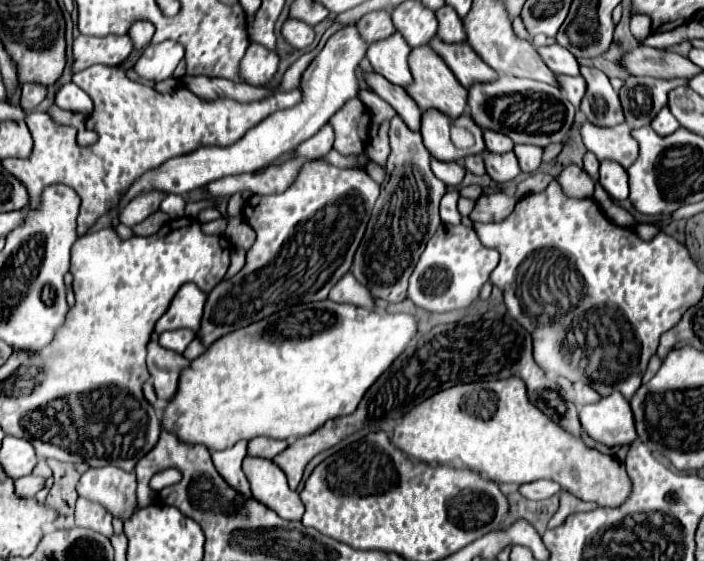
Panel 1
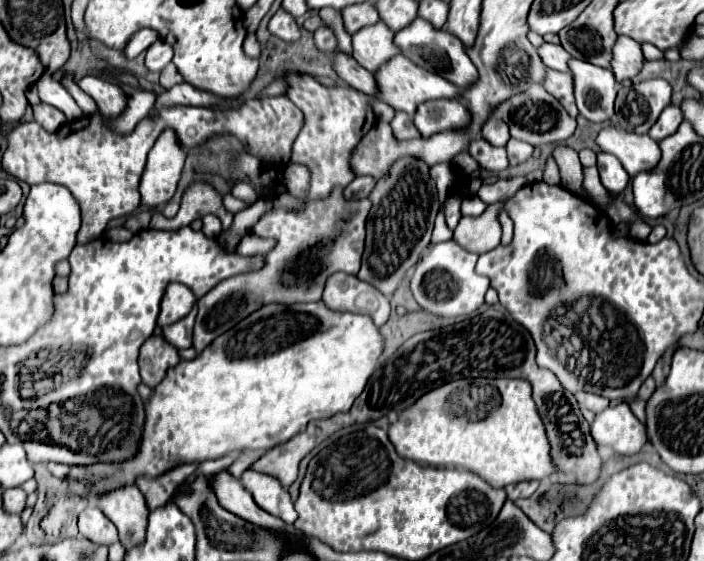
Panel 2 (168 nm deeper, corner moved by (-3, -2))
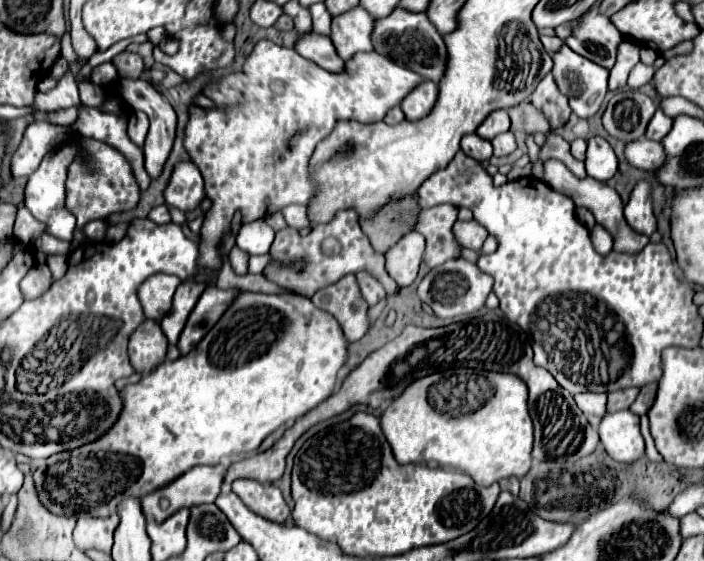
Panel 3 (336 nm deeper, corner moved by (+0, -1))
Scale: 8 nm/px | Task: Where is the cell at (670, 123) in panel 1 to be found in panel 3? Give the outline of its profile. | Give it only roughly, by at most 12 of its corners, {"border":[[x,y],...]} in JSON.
{"border":[[658,107],[648,123],[646,137],[662,141],[674,119]]}

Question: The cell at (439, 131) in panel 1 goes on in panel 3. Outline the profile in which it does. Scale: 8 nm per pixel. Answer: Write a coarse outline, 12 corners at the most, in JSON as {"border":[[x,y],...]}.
{"border":[[424,81],[402,101],[408,121],[420,121],[434,109],[438,85]]}

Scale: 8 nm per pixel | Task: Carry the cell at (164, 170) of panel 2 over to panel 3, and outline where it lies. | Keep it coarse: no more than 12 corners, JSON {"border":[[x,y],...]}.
{"border":[[120,81],[132,109],[150,117],[142,151],[160,177],[176,139],[176,113],[148,81]]}

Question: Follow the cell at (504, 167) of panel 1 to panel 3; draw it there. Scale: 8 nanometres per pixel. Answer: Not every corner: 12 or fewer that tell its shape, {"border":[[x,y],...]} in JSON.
{"border":[[476,133],[464,137],[462,151],[476,161],[492,157],[492,143]]}

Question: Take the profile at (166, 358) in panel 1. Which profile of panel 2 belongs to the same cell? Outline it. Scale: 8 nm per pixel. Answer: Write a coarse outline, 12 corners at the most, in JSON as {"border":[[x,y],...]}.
{"border":[[153,334],[139,350],[143,384],[155,388],[179,362],[177,348]]}

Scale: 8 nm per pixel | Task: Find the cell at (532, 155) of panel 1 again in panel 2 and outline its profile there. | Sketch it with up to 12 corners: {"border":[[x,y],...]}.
{"border":[[509,138],[505,150],[511,166],[533,154],[531,144]]}

